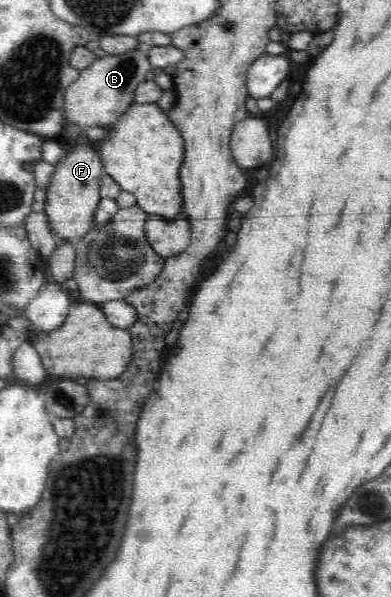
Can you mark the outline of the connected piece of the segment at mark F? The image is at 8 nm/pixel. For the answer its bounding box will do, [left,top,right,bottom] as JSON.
[43,142,103,242]

